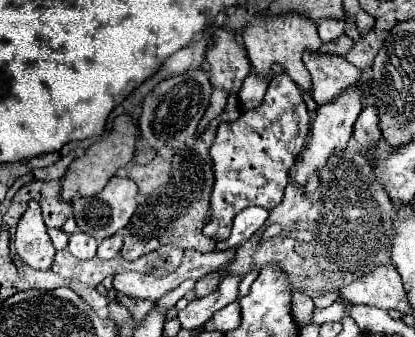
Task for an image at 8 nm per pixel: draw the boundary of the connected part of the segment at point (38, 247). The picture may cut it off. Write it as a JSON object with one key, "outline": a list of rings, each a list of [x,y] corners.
{"outline":[[[30,202],[30,208],[16,228],[16,252],[36,270],[48,270],[52,266],[56,250],[46,234],[46,224],[38,212],[38,204],[34,202]]]}

